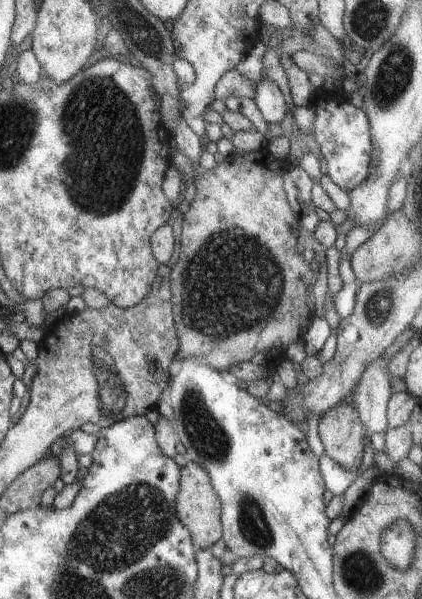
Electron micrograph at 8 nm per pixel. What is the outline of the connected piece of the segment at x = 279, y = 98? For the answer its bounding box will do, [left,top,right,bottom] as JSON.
[254,78,288,124]

